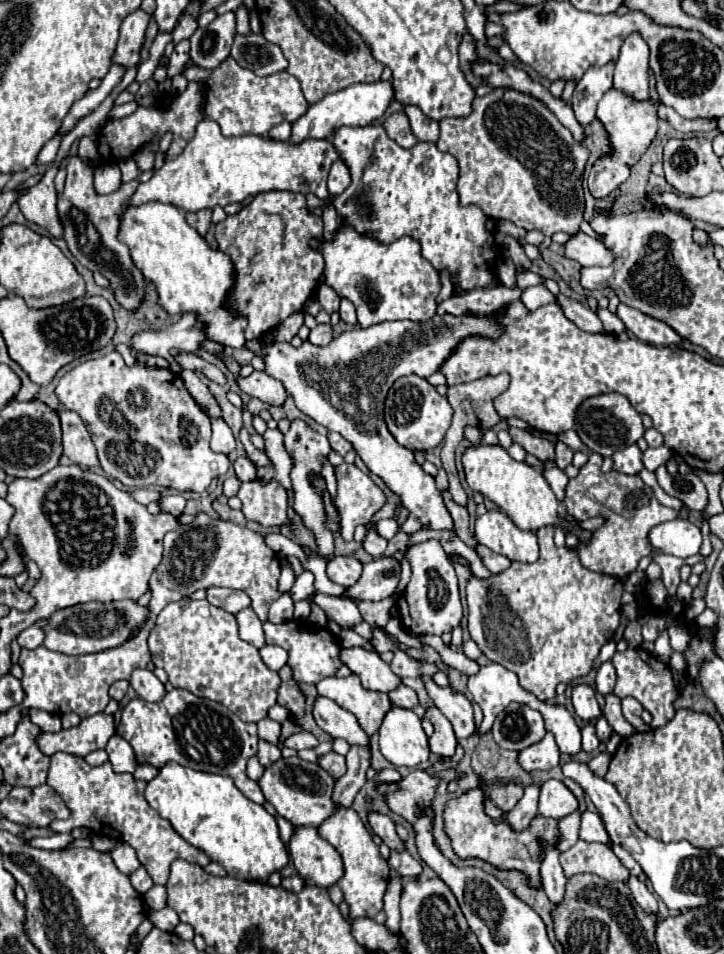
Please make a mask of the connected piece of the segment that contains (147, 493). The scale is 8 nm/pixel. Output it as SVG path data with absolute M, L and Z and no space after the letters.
M133 489L133 491L129 491L129 495L133 499L137 499L137 503L143 503L143 505L149 505L159 499L159 493L153 489Z

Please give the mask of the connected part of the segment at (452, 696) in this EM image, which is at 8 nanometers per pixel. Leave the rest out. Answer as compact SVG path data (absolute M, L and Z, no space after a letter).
M423 677L423 679L425 679L425 687L427 687L429 697L435 701L437 709L451 721L456 738L467 739L467 737L471 737L477 731L471 701L463 693L457 693L451 687L435 685L431 677Z

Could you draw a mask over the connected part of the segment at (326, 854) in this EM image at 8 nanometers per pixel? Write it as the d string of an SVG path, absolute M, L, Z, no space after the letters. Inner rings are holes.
M297 827L289 841L291 861L305 885L331 887L345 873L341 855L313 827Z

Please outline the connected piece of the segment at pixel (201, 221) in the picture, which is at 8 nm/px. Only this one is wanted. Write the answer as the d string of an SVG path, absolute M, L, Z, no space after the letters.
M205 209L205 211L195 211L195 213L185 213L187 215L187 223L197 229L197 233L201 237L205 237L209 225L211 225L211 209Z

